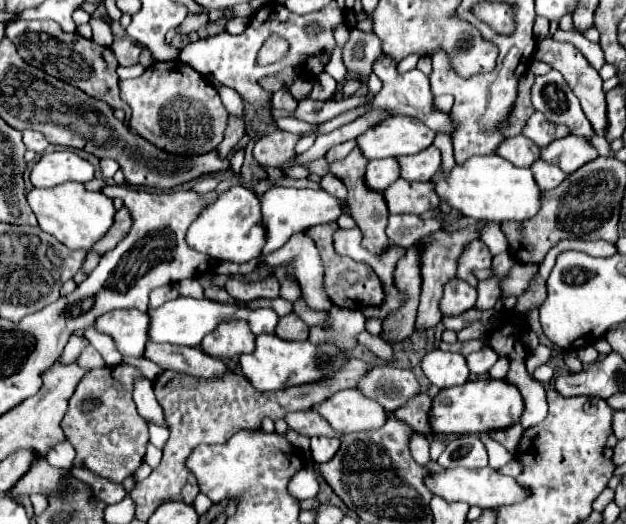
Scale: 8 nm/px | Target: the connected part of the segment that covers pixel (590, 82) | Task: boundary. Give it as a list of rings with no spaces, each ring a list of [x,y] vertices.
[[[544,38],[536,44],[536,52],[534,52],[534,58],[540,60],[540,62],[546,62],[550,64],[554,70],[562,72],[564,80],[568,80],[570,88],[576,92],[580,104],[582,104],[582,110],[586,114],[586,118],[590,120],[594,132],[598,136],[606,136],[606,128],[608,128],[608,118],[606,118],[606,94],[602,90],[602,78],[600,74],[588,64],[588,60],[582,56],[582,52],[572,46],[572,44],[566,44],[566,42],[556,42],[554,38]]]

